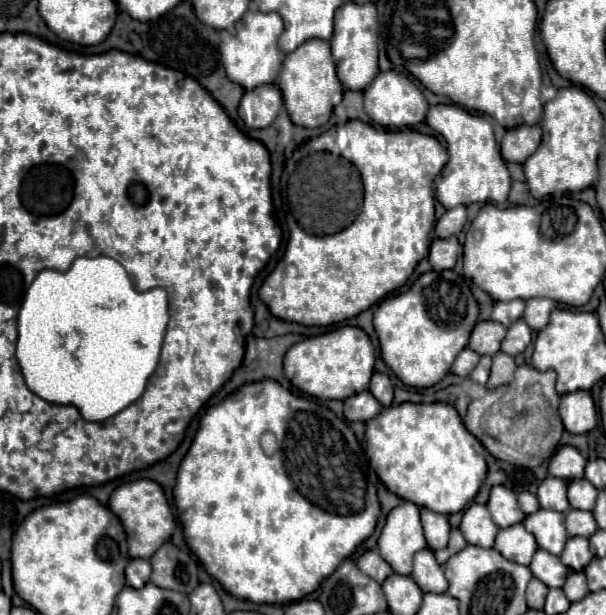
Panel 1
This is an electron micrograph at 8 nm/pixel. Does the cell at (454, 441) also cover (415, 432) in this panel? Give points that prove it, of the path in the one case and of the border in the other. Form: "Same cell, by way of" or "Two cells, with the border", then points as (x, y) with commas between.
Same cell, by way of (443, 432)

